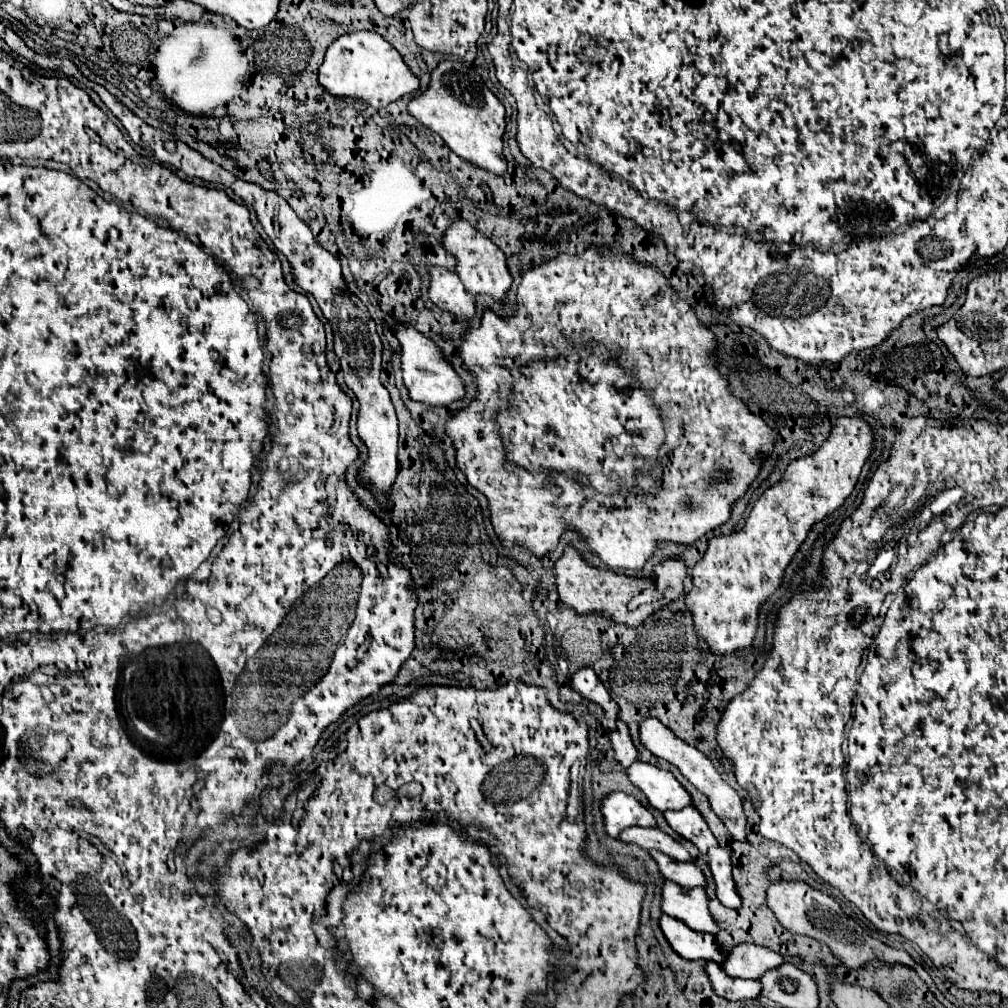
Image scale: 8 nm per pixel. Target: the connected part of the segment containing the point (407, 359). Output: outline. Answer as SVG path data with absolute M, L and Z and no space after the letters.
M399 325L397 327L397 339L401 343L401 371L403 371L403 383L409 391L409 397L413 401L425 403L425 405L451 405L453 401L461 401L465 397L465 387L459 379L459 375L453 371L453 367L443 359L441 349L423 337L415 327L411 325Z

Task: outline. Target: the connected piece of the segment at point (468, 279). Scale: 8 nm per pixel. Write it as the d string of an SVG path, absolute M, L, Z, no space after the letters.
M463 219L451 221L451 225L447 227L447 231L441 237L441 245L447 253L451 253L455 257L455 261L457 261L455 273L461 277L461 281L469 293L473 293L473 295L487 293L495 299L505 297L505 293L511 287L511 275L505 265L505 255L489 237L479 233L479 229L475 225L471 225L469 221L463 221Z

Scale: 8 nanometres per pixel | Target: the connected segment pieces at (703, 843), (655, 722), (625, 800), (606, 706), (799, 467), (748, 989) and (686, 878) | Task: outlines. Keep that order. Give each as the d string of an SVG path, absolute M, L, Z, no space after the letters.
M689 805L681 811L665 811L663 817L677 835L691 841L701 853L705 853L705 849L709 849L709 845L717 845L717 839L713 837L705 819L701 817L701 813L695 807Z
M647 717L643 719L641 723L641 731L639 731L639 741L659 759L665 759L669 761L671 765L675 765L681 775L685 779L689 779L689 783L693 783L707 799L709 799L709 805L711 809L717 813L717 817L725 823L725 827L729 829L729 833L735 837L735 839L745 839L745 813L743 813L743 803L739 799L739 795L735 793L733 787L729 787L723 777L715 771L713 763L701 753L697 751L695 747L687 745L685 741L681 741L679 737L673 737L673 733L655 717Z
M623 791L609 793L601 801L599 811L603 815L605 833L613 839L617 837L617 833L621 833L621 829L629 825L655 825L653 815L633 795L627 795Z
M585 667L585 669L579 669L571 679L569 679L569 685L573 691L577 691L579 695L583 695L585 699L597 703L603 713L605 713L605 719L607 719L607 727L609 729L615 729L615 721L617 721L617 713L619 713L619 707L613 703L613 699L609 697L605 685L599 681L599 677L595 675L593 669Z
M837 417L837 421L831 427L829 439L825 439L815 453L791 461L783 479L775 483L773 487L769 487L755 501L753 511L739 533L729 537L725 535L713 537L709 541L705 555L691 569L693 589L685 597L685 607L691 613L695 633L699 635L699 639L703 639L709 645L711 653L729 655L753 643L757 633L759 607L779 589L787 565L791 563L793 555L799 551L799 547L807 539L807 533L811 531L811 527L823 521L835 509L839 509L845 503L845 499L851 495L859 479L859 473L863 469L863 463L873 453L873 443L875 443L873 429L863 417Z
M707 961L703 967L709 975L709 981L713 983L715 993L719 993L721 997L729 999L729 1001L739 1001L739 999L751 999L757 997L761 993L761 985L759 981L753 979L739 979L739 977L729 977L725 973L721 973L719 963L715 961Z
M651 849L649 855L655 859L661 875L665 873L665 875L663 875L665 879L671 879L671 881L679 883L679 885L685 887L685 889L693 889L693 887L697 887L697 885L705 887L705 877L703 877L701 869L699 869L695 863L691 863L691 861L687 861L687 863L675 861L675 859L671 859L669 855L659 853L659 851L655 851L655 849Z

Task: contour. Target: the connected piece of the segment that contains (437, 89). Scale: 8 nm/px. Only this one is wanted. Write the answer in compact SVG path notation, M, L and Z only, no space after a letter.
M443 59L433 71L425 93L419 93L409 101L407 111L431 131L439 133L445 145L459 157L473 165L503 175L507 161L503 157L503 133L505 133L505 107L487 89L481 75L473 65L453 59Z

